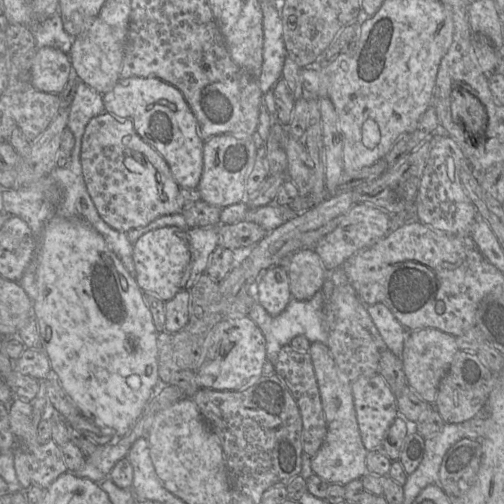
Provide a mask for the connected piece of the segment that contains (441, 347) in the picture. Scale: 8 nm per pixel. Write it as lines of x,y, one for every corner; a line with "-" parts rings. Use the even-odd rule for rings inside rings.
424,328
410,332
402,355
407,384
421,399
433,405
439,384
458,351
456,338
439,329

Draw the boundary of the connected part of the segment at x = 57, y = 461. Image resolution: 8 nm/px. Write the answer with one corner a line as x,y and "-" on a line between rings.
14,397
8,406
11,431
15,437
14,467
16,476
23,489
41,486
44,489
68,471
60,447
53,439
40,443
37,428
33,422
32,405
19,397

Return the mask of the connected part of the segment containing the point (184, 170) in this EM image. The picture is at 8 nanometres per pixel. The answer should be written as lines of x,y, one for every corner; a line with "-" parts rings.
130,77
120,79
107,93
102,94
105,112
114,117
129,119
136,133
144,142
155,149
166,161
176,183
181,188
196,189
203,171
203,147
197,120
185,101
182,93
173,85
157,77

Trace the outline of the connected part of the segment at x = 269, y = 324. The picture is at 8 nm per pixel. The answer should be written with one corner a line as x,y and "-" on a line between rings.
349,283
340,286
334,285
331,295
327,299
322,291
318,291
309,300
296,300
295,298
291,298
284,311
277,316
270,315
261,304
255,301
248,316
261,329
266,341
267,359
273,365
277,361
281,348
284,345
290,344
296,336
305,336
311,344
313,342
321,342
327,345
331,330
335,324
342,320
356,322
369,331
380,352
388,349
367,311
367,305
362,302

